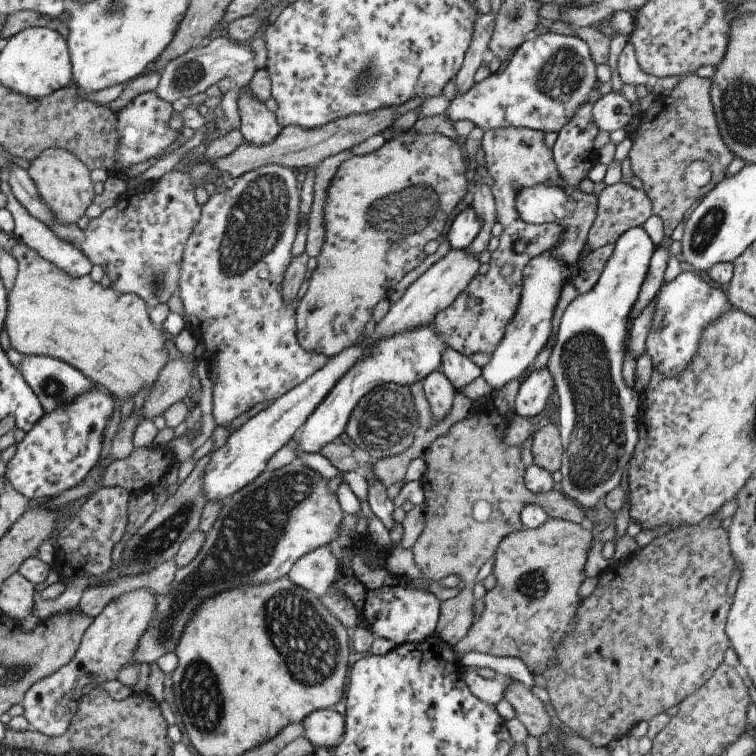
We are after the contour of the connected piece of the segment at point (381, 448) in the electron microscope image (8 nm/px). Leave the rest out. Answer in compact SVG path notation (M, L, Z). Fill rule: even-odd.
M384 383L378 385L371 393L362 397L349 416L345 432L357 448L365 450L373 460L393 457L404 452L414 442L414 437L421 434L420 414L417 412L413 393L410 388L396 383Z

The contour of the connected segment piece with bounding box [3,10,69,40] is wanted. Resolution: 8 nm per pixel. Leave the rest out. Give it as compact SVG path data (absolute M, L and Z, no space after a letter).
M20 11L8 15L4 30L3 40L30 27L60 28L62 24L69 24L69 12L64 12L59 17L51 17L34 11Z

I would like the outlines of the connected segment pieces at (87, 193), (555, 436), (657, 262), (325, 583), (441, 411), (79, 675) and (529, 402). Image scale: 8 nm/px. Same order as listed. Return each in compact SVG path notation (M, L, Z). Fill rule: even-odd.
M48 147L30 161L27 171L37 186L38 194L59 221L76 225L78 218L85 214L96 196L95 182L90 177L89 168L69 150Z
M549 423L538 432L534 432L532 436L533 464L545 468L551 473L560 470L563 442L559 426Z
M664 239L660 244L655 245L654 254L651 256L647 275L644 277L643 287L640 289L638 298L630 310L629 320L634 321L637 316L642 314L642 310L652 302L657 290L664 282L664 272L670 258L669 247L671 239Z
M326 543L298 559L287 577L296 586L301 586L321 597L327 593L338 567L338 560L330 551L330 543Z
M433 372L422 380L423 389L430 408L433 410L436 425L450 411L454 394L457 392L443 372Z
M147 588L125 593L112 601L92 624L84 631L76 654L65 667L50 676L36 681L24 694L21 705L23 715L29 722L29 729L49 737L64 734L79 709L81 698L94 688L104 689L112 698L123 701L138 693L133 686L117 681L120 670L133 658L140 639L147 631L158 604L158 595Z
M548 367L531 372L531 374L519 384L515 399L515 414L524 418L534 416L544 410L550 395L555 392L555 382Z

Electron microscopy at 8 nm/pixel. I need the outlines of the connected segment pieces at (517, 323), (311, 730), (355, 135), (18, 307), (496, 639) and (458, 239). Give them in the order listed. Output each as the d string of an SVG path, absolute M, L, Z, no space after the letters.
M598 78L594 81L587 101L578 107L572 118L564 123L563 130L558 132L552 152L559 172L559 185L538 183L531 187L519 187L515 192L515 209L523 222L529 225L556 223L562 227L563 233L557 247L534 256L523 268L521 297L515 315L506 325L503 339L493 352L491 360L482 367L480 379L492 387L492 394L504 388L514 378L520 378L542 352L544 344L547 344L552 334L552 315L560 292L573 275L574 267L579 262L578 258L586 248L587 234L597 215L597 198L594 194L583 192L579 184L584 178L588 178L588 172L598 163L594 138L601 130L595 123L593 106L602 97L602 84Z
M334 708L318 709L303 720L303 736L314 747L334 750L341 743L345 731L345 718Z
M401 105L384 107L366 115L342 117L315 129L288 125L269 143L258 146L244 142L228 156L217 158L211 166L216 168L216 170L220 170L220 172L228 172L234 179L242 176L245 172L263 167L264 165L280 165L289 169L304 168L305 166L306 168L308 166L315 168L325 158L338 154L338 152L343 150L349 150L356 146L356 144L368 140L374 134L381 134L397 118L398 115L395 115L392 110L399 106Z
M17 242L16 246L10 253L19 264L19 271L9 295L9 303L7 308L7 316L5 318L6 330L8 338L10 340L11 348L18 350L22 355L30 356L45 356L54 357L73 366L76 370L79 370L86 378L89 378L92 383L101 386L106 391L110 392L116 398L122 401L122 404L126 401L130 401L134 397L143 395L145 398L148 396L148 390L152 387L159 378L159 372L163 369L163 366L170 360L168 357L168 350L166 349L166 339L168 336L165 332L152 322L147 310L147 304L134 293L119 293L115 291L111 286L109 288L103 288L99 283L93 282L89 275L80 277L79 279L71 279L66 273L62 273L56 265L53 265L50 261L42 258L37 252L30 249L24 243Z
M549 518L535 529L522 528L504 538L495 552L492 571L497 583L485 594L484 612L480 619L472 623L465 637L452 646L457 657L462 658L466 652L474 651L520 658L533 677L544 676L548 667L556 667L559 662L556 648L565 640L567 633L572 633L577 627L575 618L583 602L579 588L586 579L585 564L592 544L590 530L579 523L559 518Z
M471 205L458 212L450 224L447 232L451 248L466 249L467 246L478 236L482 228L482 221Z

